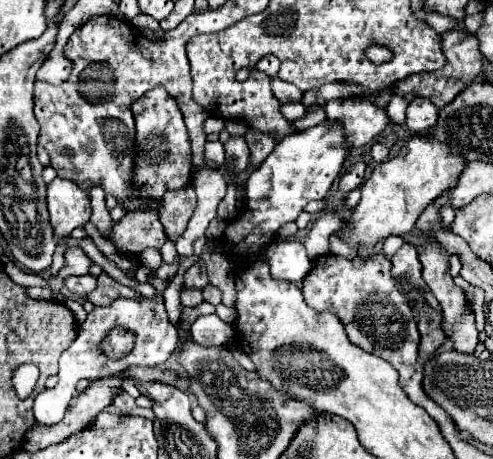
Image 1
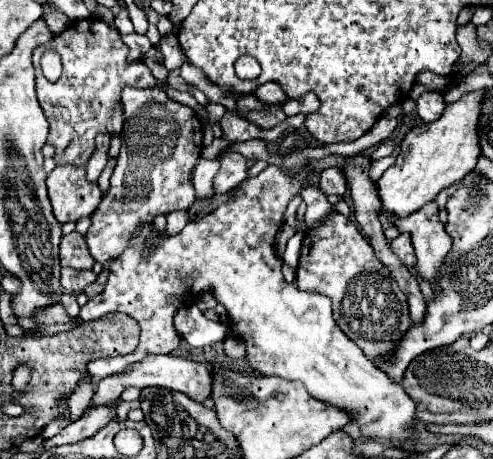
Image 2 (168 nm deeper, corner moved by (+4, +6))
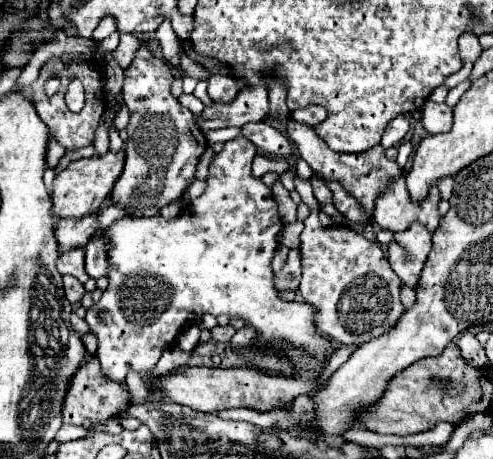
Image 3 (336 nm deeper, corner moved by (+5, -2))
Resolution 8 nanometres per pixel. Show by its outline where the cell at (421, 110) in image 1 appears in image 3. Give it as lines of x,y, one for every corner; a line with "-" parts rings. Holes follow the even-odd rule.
426,100
420,112
420,122
428,134
448,132
452,128
452,108
448,104
436,104
432,100

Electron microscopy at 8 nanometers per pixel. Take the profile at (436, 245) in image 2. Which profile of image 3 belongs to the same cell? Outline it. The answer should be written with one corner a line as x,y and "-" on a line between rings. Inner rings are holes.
402,176
398,182
390,184
384,194
378,196
374,222
378,222
380,228
390,230
394,234
404,232
414,222
420,222
426,228
430,228
430,232
434,232
440,222
438,202
440,202
438,188
432,188
430,196
424,202
420,204
410,202
406,186
404,186
404,176

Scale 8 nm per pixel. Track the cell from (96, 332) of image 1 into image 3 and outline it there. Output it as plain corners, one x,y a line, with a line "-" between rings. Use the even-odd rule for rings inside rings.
242,134
228,140
224,150
216,154
214,162
210,164
206,192
174,220
164,220
162,216
122,218
106,228
106,236
110,240
110,284
100,302
88,310
86,322
98,336
96,354
100,358
102,374
110,380
124,382
126,374
132,370
148,374
160,356
174,346
174,340
186,322
194,322
202,314
226,314
230,318
240,318
244,320
246,328
256,330
258,338
288,340
300,346
312,360
328,362
334,346
322,332
318,332
314,324
318,310
306,302
280,298
280,292
274,286
272,256
284,222
278,216
278,204
272,190
252,176
254,152
254,146

